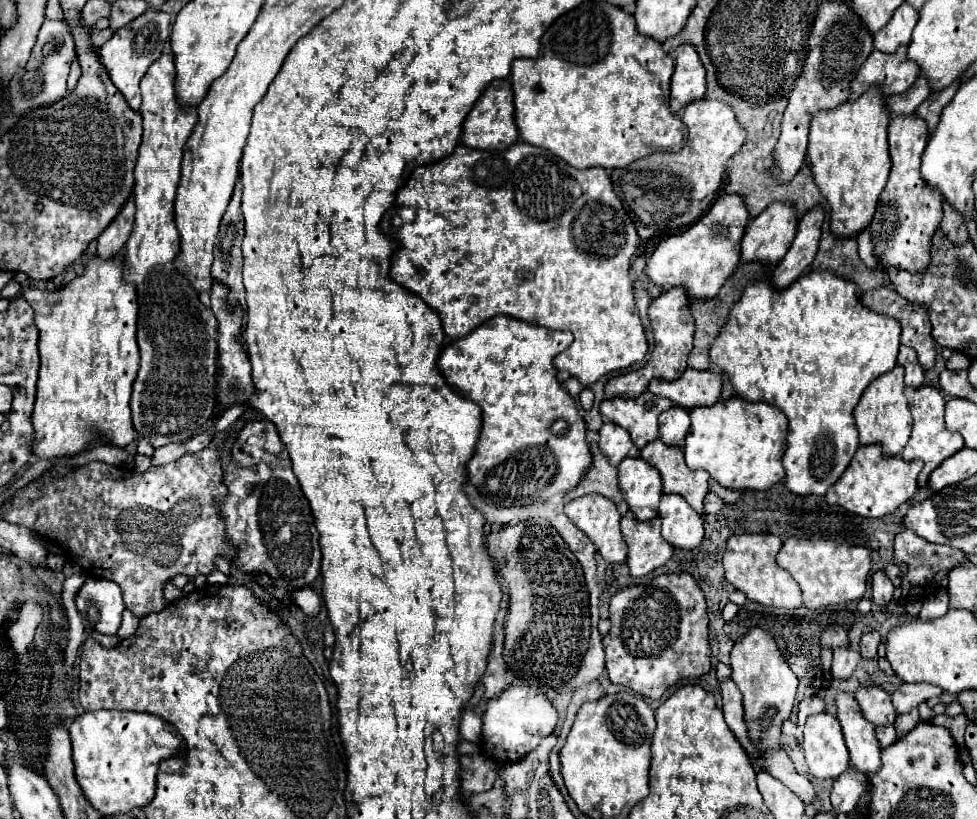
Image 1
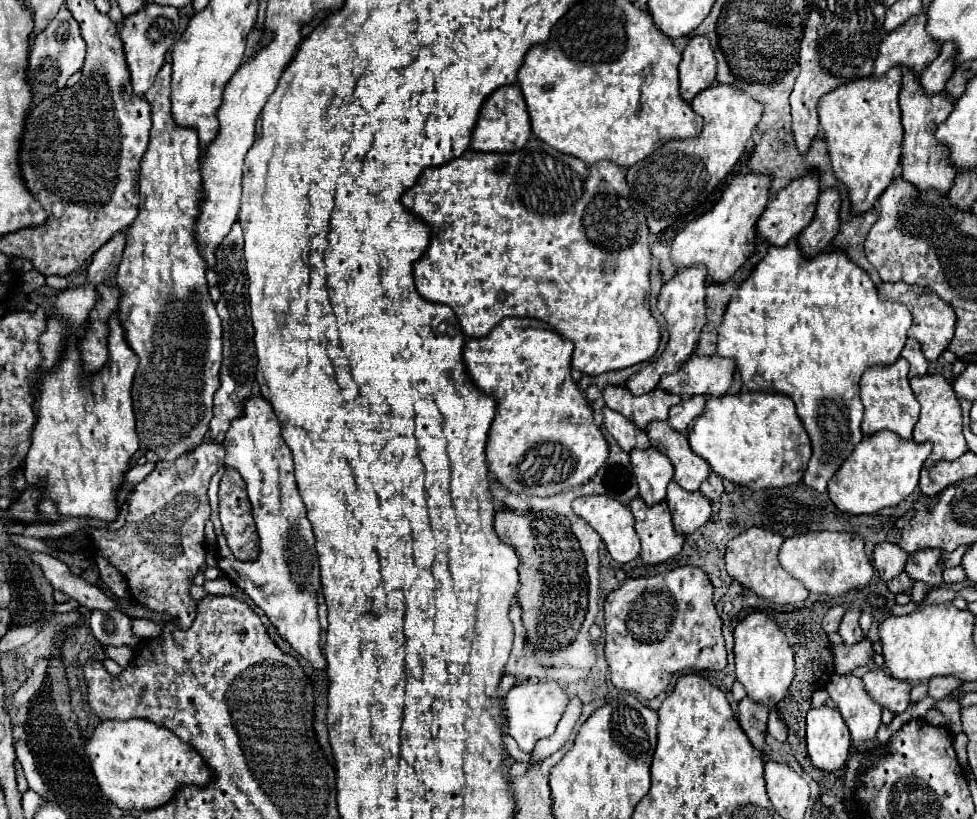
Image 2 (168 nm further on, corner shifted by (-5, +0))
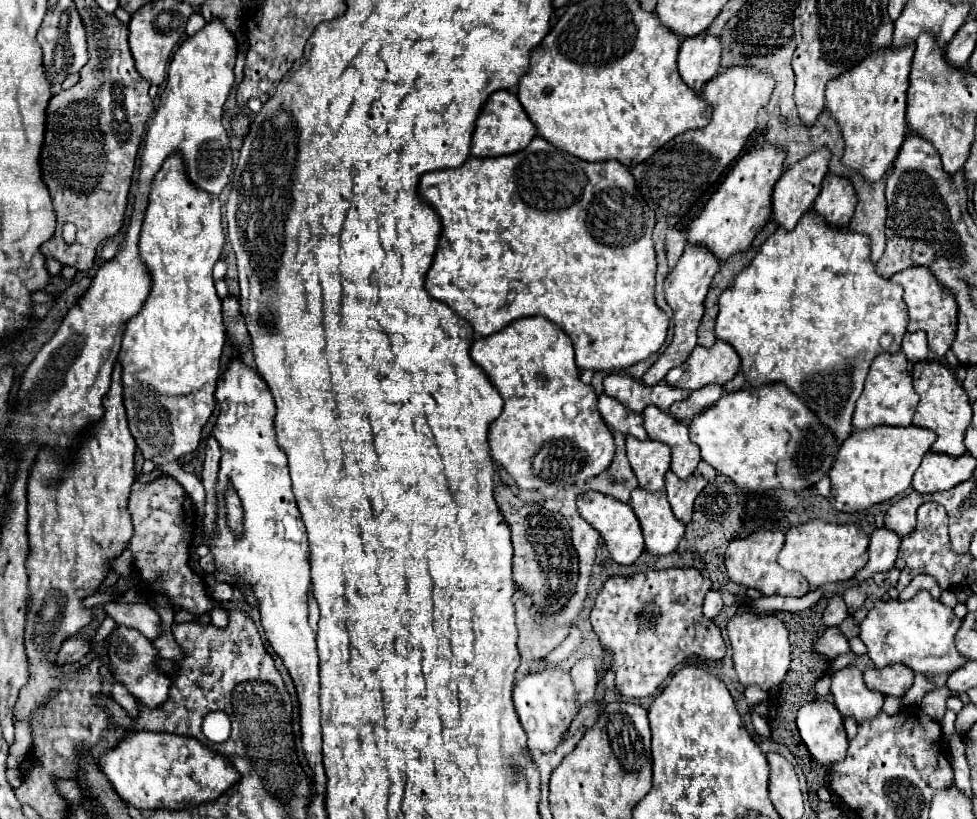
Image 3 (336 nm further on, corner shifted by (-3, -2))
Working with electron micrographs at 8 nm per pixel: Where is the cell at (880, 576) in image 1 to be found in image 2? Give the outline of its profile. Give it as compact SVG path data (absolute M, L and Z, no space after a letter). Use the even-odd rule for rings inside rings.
M884 541L884 543L878 543L874 547L874 553L872 553L872 561L874 561L874 567L876 571L880 573L880 577L884 581L890 581L894 579L898 573L904 571L904 563L908 559L908 553L900 547L896 547L894 543L890 541Z

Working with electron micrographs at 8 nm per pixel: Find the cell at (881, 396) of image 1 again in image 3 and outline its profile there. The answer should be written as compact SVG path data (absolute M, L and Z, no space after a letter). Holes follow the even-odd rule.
M902 351L898 353L882 353L878 355L868 371L864 391L856 403L856 411L852 417L854 429L872 429L880 425L890 427L908 427L912 425L912 417L918 405L918 395L912 389L912 377L908 371L908 360L902 357Z

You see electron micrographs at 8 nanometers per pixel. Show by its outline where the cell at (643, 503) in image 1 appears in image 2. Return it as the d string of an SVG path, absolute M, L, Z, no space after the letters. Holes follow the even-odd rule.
M632 449L630 451L634 475L640 487L640 497L648 503L660 503L666 499L666 487L674 475L672 461L658 449Z

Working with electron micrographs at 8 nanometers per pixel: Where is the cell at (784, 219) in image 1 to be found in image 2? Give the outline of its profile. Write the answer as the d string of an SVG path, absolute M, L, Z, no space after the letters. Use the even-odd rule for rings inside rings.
M816 171L810 175L802 175L800 179L794 179L788 187L778 191L774 195L774 199L768 203L766 211L762 213L762 217L758 221L758 235L762 239L766 239L770 245L784 247L790 239L800 235L800 231L812 221L816 203L818 203L818 195L820 195L820 183L818 183Z

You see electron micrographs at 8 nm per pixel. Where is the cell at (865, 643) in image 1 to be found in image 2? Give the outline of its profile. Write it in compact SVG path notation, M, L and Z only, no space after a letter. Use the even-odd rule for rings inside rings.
M863 638L858 645L838 645L834 647L834 665L836 665L836 673L850 673L854 667L858 665L866 665L870 663L872 657L872 642Z

